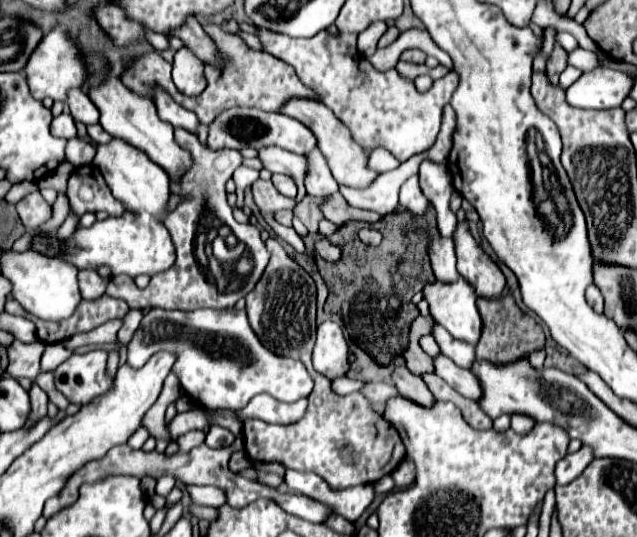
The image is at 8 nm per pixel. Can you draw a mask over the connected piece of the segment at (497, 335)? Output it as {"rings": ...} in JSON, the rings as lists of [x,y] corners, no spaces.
{"rings":[[[508,290],[498,300],[478,298],[478,310],[480,310],[480,316],[484,320],[482,338],[476,346],[476,358],[478,360],[488,360],[488,362],[502,366],[502,364],[518,362],[518,360],[530,356],[532,352],[544,348],[542,328],[530,316],[522,314],[522,310],[516,306],[516,302]]]}

